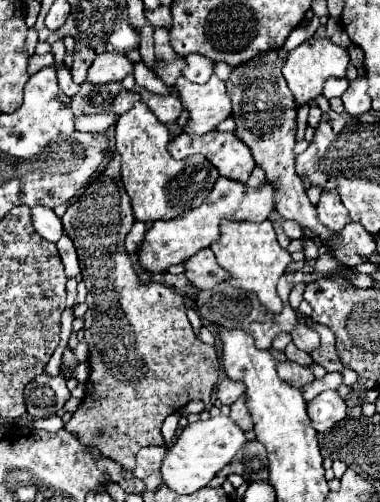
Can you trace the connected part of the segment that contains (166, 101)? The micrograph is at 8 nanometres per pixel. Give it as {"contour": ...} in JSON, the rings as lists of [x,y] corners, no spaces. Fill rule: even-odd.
{"contour":[[[135,86],[133,92],[139,92],[143,102],[153,110],[153,114],[165,122],[165,124],[171,124],[179,118],[181,114],[181,102],[175,98],[175,96],[161,96],[161,94],[153,94],[149,90],[145,90],[143,86]]]}

